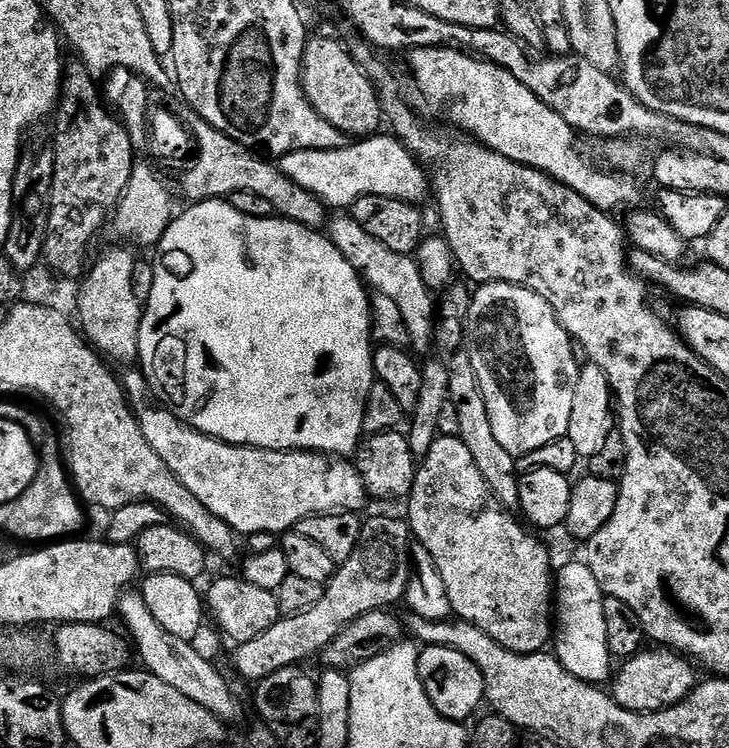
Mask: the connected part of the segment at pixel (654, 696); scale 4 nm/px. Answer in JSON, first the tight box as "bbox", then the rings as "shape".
{"bbox":[610,650,698,712],"shape":[[[641,650],[638,655],[623,661],[611,681],[610,694],[616,699],[618,706],[626,710],[657,712],[669,708],[682,702],[697,686],[698,677],[692,669],[693,661],[687,655],[675,650],[648,651]]]}

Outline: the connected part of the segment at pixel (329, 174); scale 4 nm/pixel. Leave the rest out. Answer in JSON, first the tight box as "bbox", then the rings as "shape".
{"bbox":[278,135,430,210],"shape":[[[384,135],[360,138],[338,150],[291,152],[279,161],[278,167],[298,186],[302,186],[302,190],[314,194],[332,210],[351,209],[358,198],[367,196],[420,202],[430,192],[430,176],[425,165],[395,135]]]}

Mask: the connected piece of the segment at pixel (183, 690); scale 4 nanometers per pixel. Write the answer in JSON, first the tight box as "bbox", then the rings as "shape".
{"bbox":[118,590,244,722],"shape":[[[132,590],[120,600],[118,609],[119,619],[124,619],[127,635],[134,641],[138,660],[154,678],[162,678],[166,686],[174,686],[178,694],[186,694],[190,702],[198,702],[198,706],[206,706],[210,714],[214,714],[219,720],[231,722],[243,714],[244,708],[240,705],[238,697],[232,693],[228,680],[199,652],[197,646],[191,640],[174,638],[170,630],[162,630],[162,625],[150,614],[150,606],[146,606],[143,595],[139,591]]]}

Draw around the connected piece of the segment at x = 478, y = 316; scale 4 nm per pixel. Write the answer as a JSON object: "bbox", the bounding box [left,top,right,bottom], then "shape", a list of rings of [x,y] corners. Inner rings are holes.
{"bbox":[466,284,581,458],"shape":[[[482,284],[475,289],[466,325],[466,355],[472,364],[474,374],[478,374],[478,386],[482,390],[482,398],[486,398],[486,410],[490,410],[490,426],[494,426],[494,438],[498,438],[500,445],[504,449],[510,450],[512,456],[527,458],[534,450],[567,437],[570,426],[570,410],[574,406],[574,390],[578,386],[578,374],[581,370],[581,365],[576,364],[575,351],[577,352],[577,349],[574,347],[572,337],[558,322],[550,302],[546,302],[546,298],[534,294],[534,290],[523,288],[517,284]]]}

